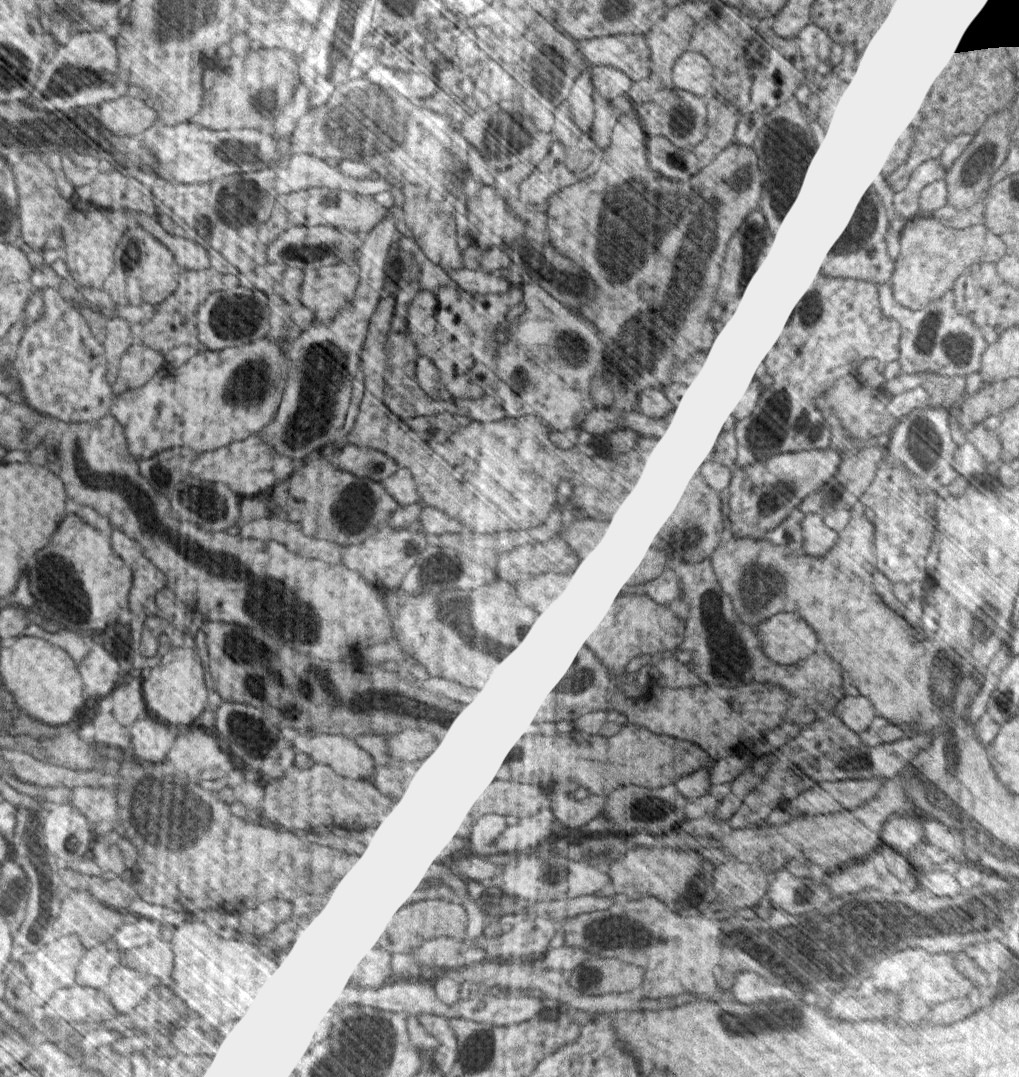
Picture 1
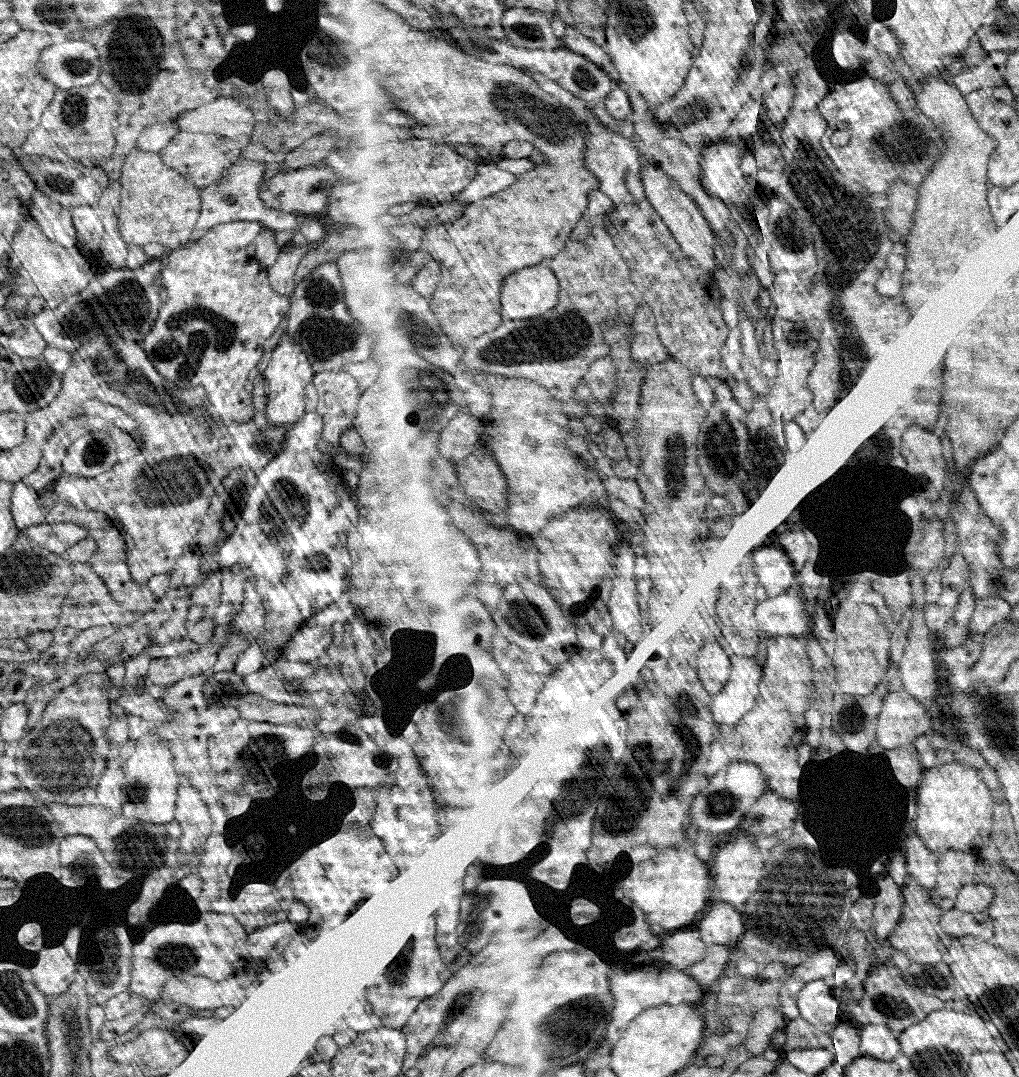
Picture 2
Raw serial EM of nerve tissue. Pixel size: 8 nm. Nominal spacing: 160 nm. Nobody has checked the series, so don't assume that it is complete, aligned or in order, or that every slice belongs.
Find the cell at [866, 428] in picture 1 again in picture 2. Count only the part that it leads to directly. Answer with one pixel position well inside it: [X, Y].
[282, 275]

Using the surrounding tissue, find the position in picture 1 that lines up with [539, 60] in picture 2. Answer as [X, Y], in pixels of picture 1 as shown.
[1016, 650]

